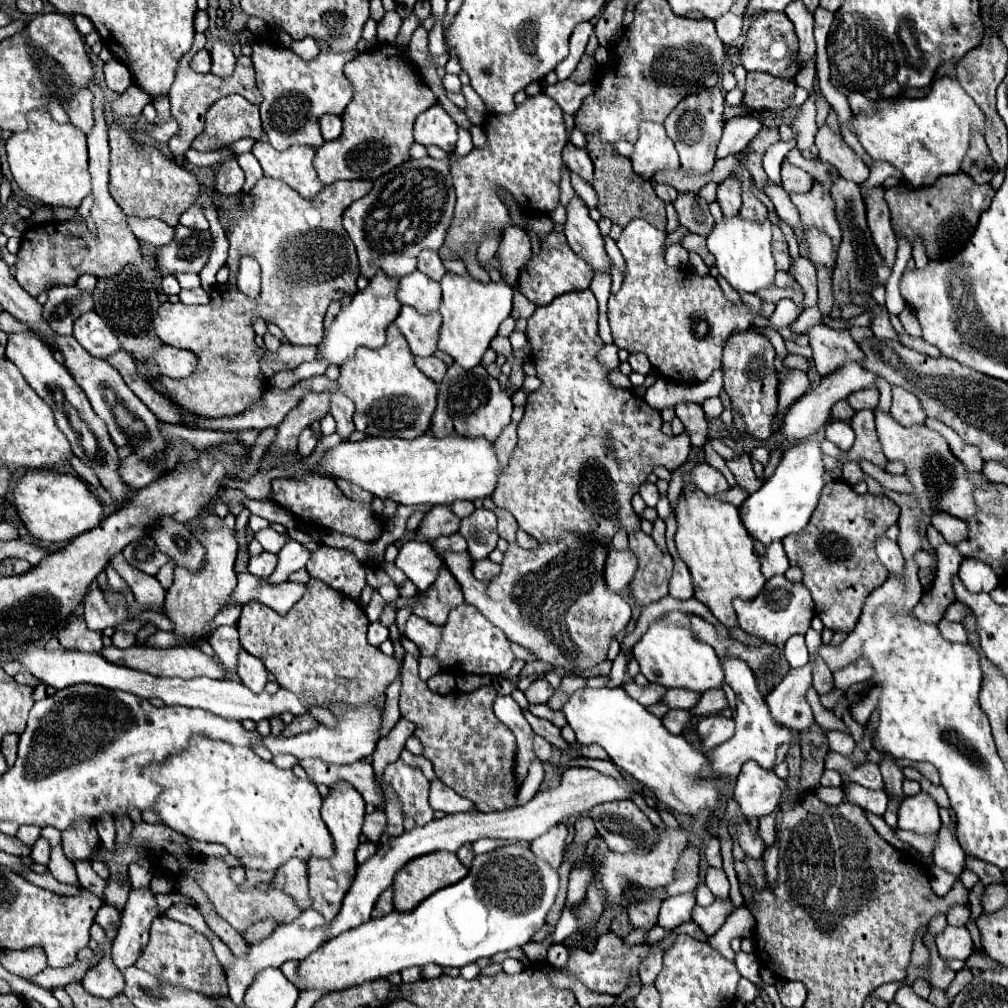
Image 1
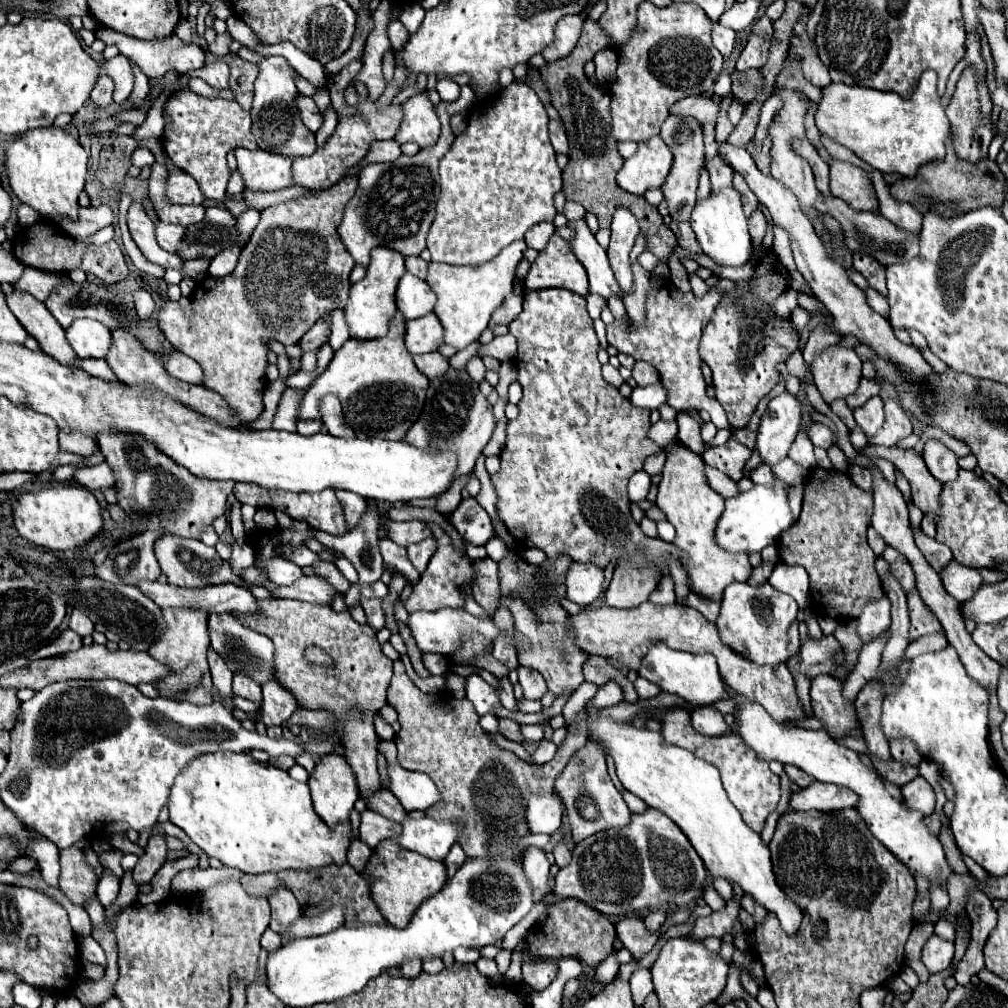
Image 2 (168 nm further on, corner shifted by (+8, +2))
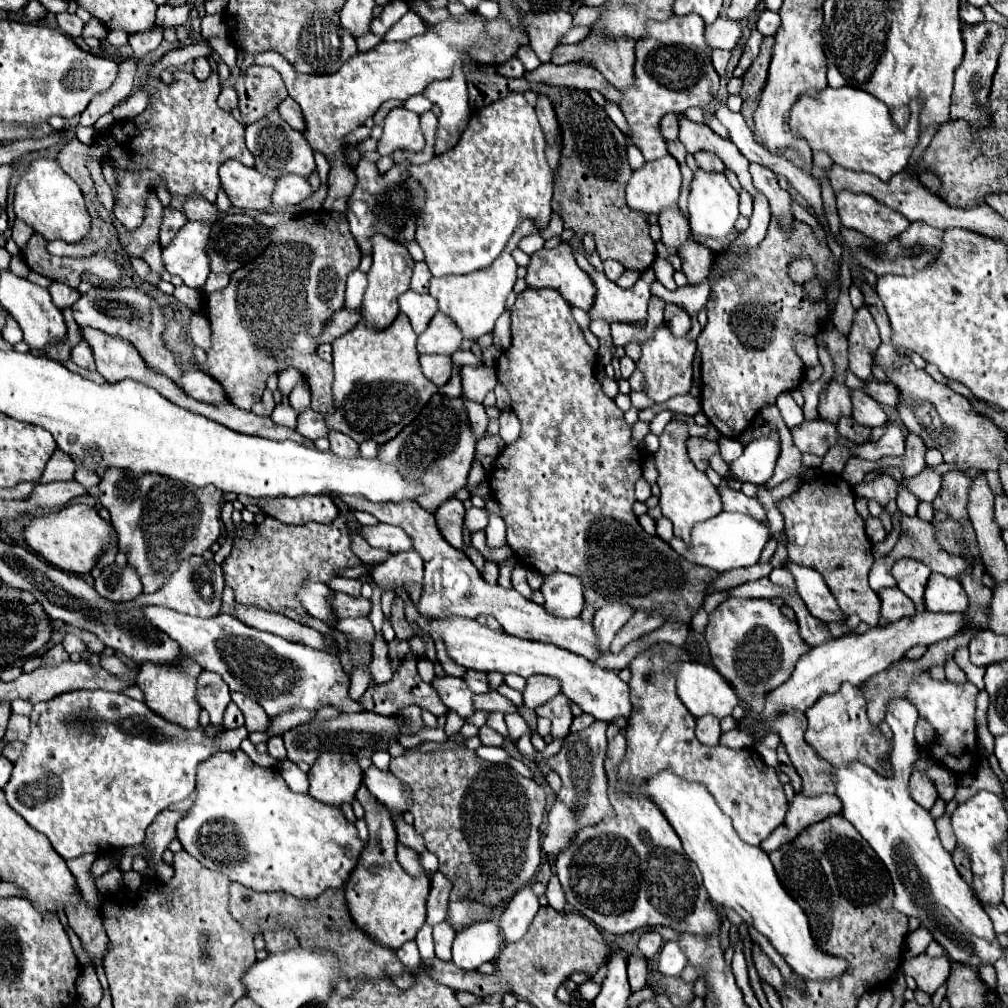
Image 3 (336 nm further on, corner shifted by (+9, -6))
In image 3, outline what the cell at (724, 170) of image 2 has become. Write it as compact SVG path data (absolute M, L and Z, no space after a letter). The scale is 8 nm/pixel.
M698 151L696 155L694 155L694 159L696 159L696 163L698 163L698 167L700 169L704 169L704 171L724 171L726 167L724 167L724 163L720 161L720 157L718 155L714 155L714 153L706 153L706 151Z

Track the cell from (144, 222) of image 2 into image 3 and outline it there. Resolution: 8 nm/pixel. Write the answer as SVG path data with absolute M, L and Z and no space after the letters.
M174 71L172 73L174 81L166 85L164 81L152 81L148 85L150 89L150 103L148 107L136 115L136 119L124 121L124 125L112 125L112 129L100 133L92 145L80 143L76 137L72 137L62 151L58 153L56 161L58 165L80 185L84 195L92 193L92 177L86 167L88 159L96 161L110 161L116 173L116 199L114 199L114 217L126 227L126 229L136 229L140 227L144 219L144 209L146 209L146 197L150 191L154 191L158 185L164 185L170 195L182 195L182 197L204 197L206 201L214 203L216 193L220 189L220 179L218 179L218 169L224 161L228 159L238 159L246 167L254 167L254 155L246 149L244 143L244 125L240 125L232 113L222 111L216 103L216 95L220 93L219 75L212 71L210 79L198 81L192 73L186 71Z

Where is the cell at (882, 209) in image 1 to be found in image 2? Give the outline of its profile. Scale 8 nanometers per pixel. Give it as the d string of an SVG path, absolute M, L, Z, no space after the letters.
M855 251L853 253L853 267L869 281L869 287L871 289L877 289L877 291L881 291L881 293L887 295L887 287L885 287L885 267L877 259L873 259L867 253Z

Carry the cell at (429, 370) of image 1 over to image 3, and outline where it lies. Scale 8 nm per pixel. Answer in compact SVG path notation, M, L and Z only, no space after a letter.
M420 355L420 365L424 375L436 387L446 385L452 377L452 359L448 355Z

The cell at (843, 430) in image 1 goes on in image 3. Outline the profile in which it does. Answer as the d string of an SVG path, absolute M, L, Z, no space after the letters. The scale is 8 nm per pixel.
M816 419L816 421L804 421L802 425L790 429L794 445L802 453L814 453L818 457L824 457L830 447L836 445L838 431L834 423Z

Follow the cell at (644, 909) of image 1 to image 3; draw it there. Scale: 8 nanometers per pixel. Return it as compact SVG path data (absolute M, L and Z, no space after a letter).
M628 957L628 981L630 981L630 989L632 991L640 991L642 987L646 987L646 979L648 979L646 961L640 959L640 957Z

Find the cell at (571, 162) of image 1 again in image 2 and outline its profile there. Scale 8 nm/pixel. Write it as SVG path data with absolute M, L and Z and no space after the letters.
M549 121L549 137L551 137L551 145L553 145L555 153L569 155L567 135L565 135L565 129L563 129L563 125L559 121Z

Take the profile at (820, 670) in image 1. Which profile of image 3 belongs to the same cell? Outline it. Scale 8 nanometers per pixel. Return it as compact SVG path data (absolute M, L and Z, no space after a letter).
M844 683L840 691L832 695L822 695L808 711L808 729L804 733L804 739L808 739L808 745L830 765L842 767L852 761L860 761L874 769L878 775L884 773L884 759L888 759L888 753L892 745L886 741L882 731L872 731L872 723L868 723L866 707L864 707L864 693L860 687L854 687L850 683Z

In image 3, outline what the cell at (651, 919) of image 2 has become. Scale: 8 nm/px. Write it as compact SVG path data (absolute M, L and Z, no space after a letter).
M646 931L646 933L640 937L640 941L638 941L638 951L640 951L646 959L656 957L658 951L660 951L660 947L662 947L662 939L660 939L660 935L656 935L656 933L652 933L652 931Z

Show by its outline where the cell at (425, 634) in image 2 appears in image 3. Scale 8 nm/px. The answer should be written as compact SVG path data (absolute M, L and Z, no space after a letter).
M448 617L448 619L434 619L430 621L430 627L442 637L448 655L462 667L474 669L474 671L498 671L498 673L516 673L522 677L530 675L550 675L556 677L562 683L562 693L568 695L572 703L576 703L584 713L596 717L598 721L610 723L614 717L628 717L632 711L630 697L628 697L628 685L614 673L614 671L602 671L598 667L592 667L592 663L576 653L570 653L562 647L540 643L540 641L526 641L508 633L498 633L488 629L486 625L480 625L472 619L462 617Z

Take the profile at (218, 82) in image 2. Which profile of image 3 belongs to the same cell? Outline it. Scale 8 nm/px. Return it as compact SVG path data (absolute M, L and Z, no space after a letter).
M222 89L220 95L218 95L218 105L224 109L224 111L232 111L238 107L238 97L236 97L236 91L234 89Z

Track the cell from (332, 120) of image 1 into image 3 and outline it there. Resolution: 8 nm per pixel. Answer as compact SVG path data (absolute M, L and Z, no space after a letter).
M286 97L280 105L278 105L278 113L280 117L290 125L294 127L296 131L302 131L304 129L304 119L302 119L302 111L298 107L298 103L290 97Z

